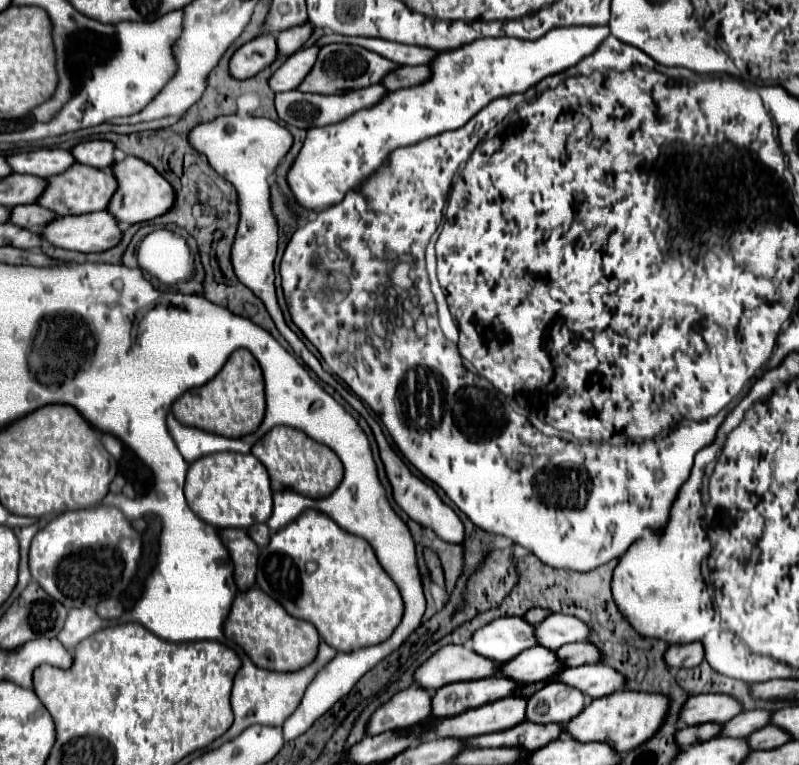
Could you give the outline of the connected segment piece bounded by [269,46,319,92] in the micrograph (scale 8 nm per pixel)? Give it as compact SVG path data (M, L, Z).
M309 46L299 50L297 54L289 56L281 68L269 78L269 86L273 92L287 92L287 90L295 90L295 86L301 82L301 78L305 78L309 66L313 64L313 58L317 56L317 46Z

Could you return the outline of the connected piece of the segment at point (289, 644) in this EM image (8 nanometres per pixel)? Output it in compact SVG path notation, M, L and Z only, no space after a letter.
M249 588L247 592L239 592L235 596L223 624L223 634L225 638L237 642L255 666L277 672L293 672L307 666L315 658L319 646L319 634L313 624L289 616L277 600L269 598L259 588Z

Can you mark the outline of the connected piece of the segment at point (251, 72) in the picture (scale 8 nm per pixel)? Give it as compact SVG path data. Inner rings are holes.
M259 36L251 42L243 44L229 62L229 76L237 80L245 80L249 76L255 76L259 70L263 70L267 64L271 64L277 58L277 46L273 36Z

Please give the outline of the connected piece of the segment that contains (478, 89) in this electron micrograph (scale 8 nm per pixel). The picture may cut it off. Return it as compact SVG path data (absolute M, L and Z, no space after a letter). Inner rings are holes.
M569 26L549 30L549 34L537 42L481 38L453 50L437 52L427 64L431 76L423 84L387 92L375 106L359 110L343 122L309 128L303 148L287 174L287 184L297 204L313 212L339 204L347 192L359 192L363 184L387 164L395 148L411 146L465 126L491 100L525 92L543 78L575 66L585 56L593 54L609 34L609 26Z

